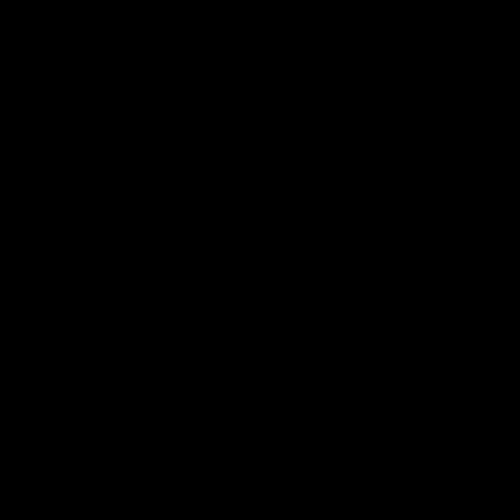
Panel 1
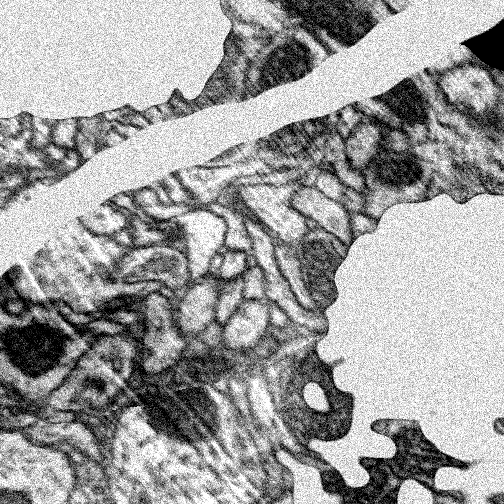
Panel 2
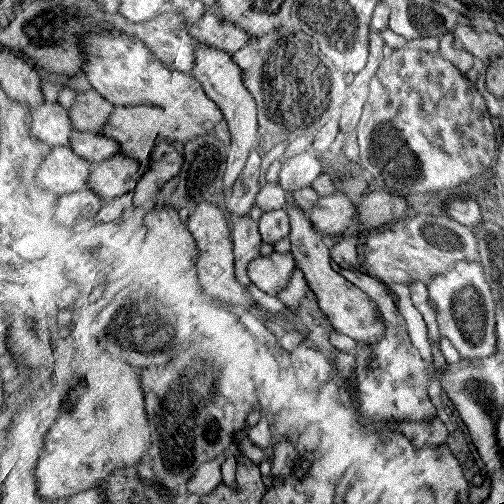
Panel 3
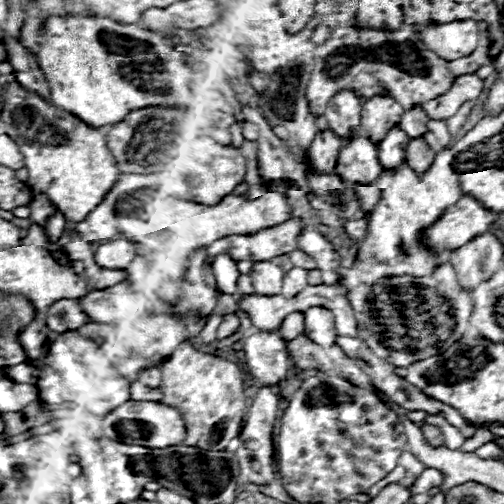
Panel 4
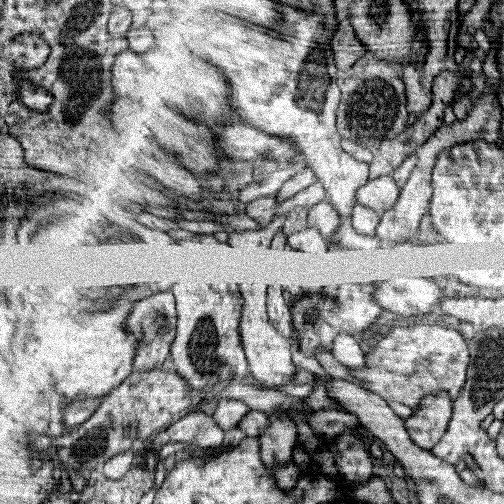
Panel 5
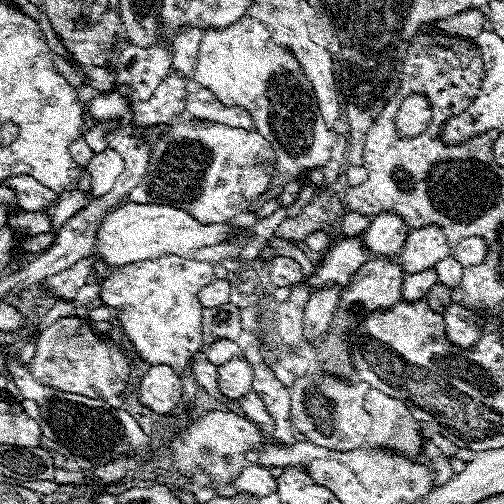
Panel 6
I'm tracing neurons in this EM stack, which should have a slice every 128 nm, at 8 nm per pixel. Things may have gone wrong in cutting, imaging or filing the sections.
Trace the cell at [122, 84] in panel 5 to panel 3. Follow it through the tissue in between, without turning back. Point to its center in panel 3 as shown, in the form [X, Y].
[63, 172]

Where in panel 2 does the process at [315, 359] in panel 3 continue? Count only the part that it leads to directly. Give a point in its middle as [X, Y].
[145, 201]

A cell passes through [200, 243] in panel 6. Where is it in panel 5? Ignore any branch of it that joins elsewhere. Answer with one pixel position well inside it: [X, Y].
[271, 358]

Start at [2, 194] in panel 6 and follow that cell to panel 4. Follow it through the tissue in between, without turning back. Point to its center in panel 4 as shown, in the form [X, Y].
[63, 316]

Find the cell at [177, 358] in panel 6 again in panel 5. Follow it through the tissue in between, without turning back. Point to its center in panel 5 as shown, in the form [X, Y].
[316, 319]

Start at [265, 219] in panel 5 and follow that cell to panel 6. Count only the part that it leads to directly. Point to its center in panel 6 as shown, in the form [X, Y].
[284, 272]

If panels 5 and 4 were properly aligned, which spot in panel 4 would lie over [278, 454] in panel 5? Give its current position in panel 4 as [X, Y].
[67, 318]

